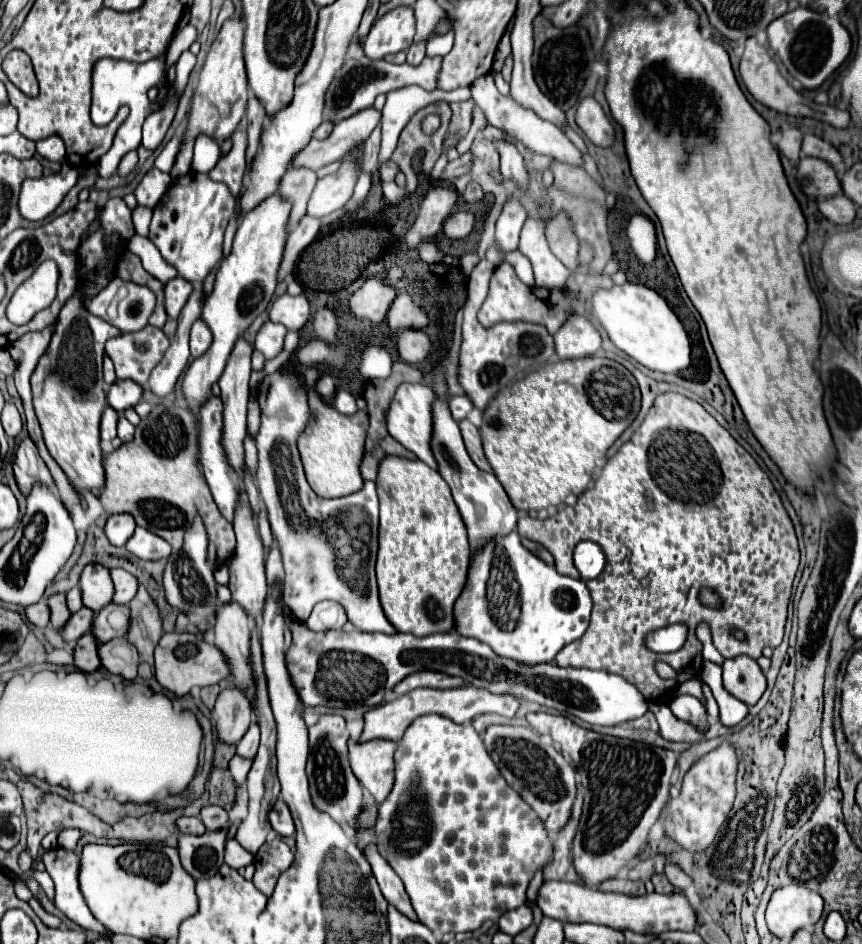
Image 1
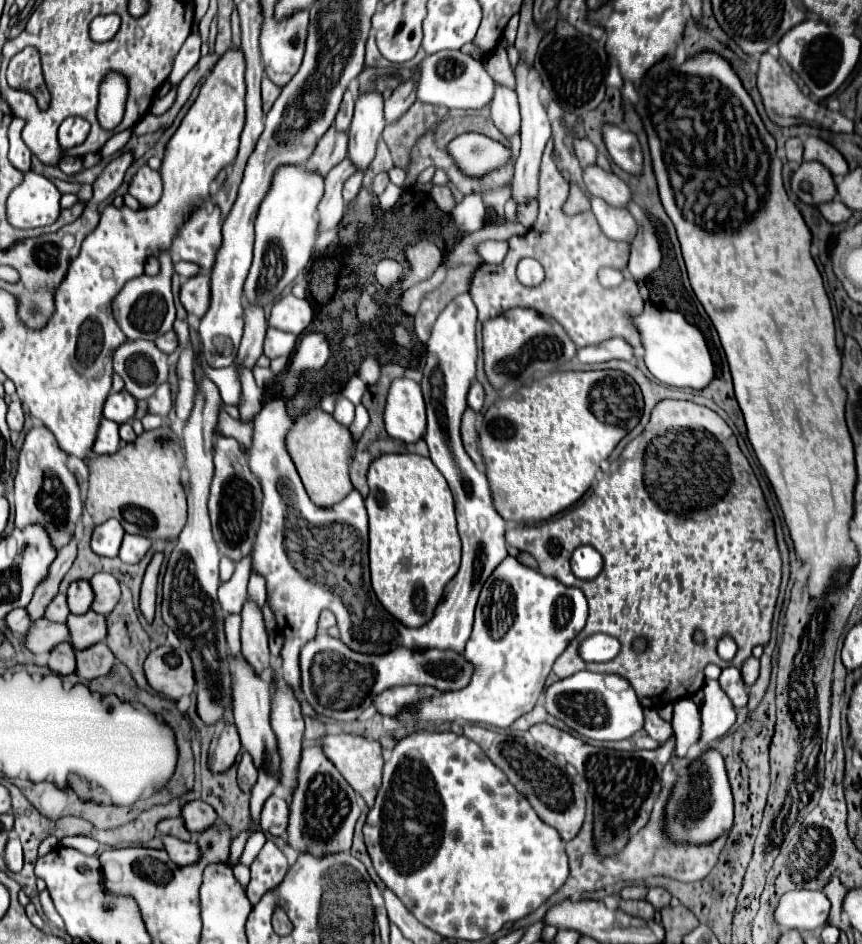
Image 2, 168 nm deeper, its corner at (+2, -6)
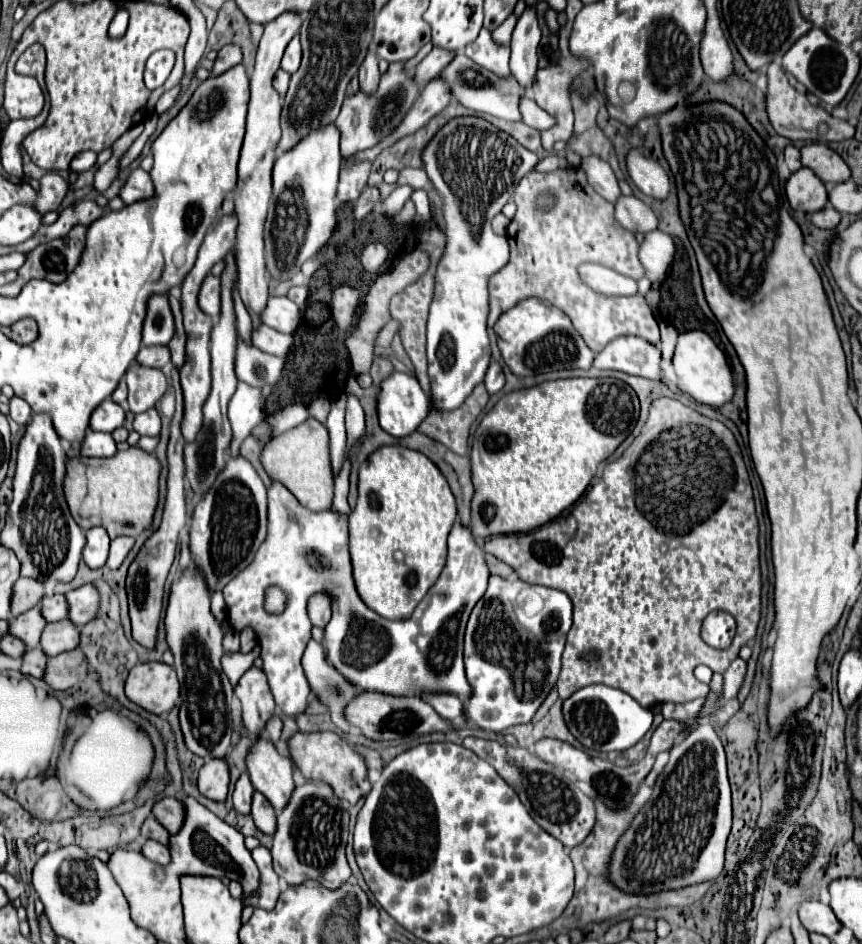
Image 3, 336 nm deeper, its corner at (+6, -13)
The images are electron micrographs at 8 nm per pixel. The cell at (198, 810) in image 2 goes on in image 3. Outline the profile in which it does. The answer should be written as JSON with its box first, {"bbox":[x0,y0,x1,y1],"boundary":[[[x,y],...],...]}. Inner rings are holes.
{"bbox":[153,797,185,835],"boundary":[[[165,797],[165,799],[161,799],[161,801],[155,803],[153,815],[155,815],[155,819],[157,819],[171,835],[175,835],[175,833],[179,833],[181,825],[185,823],[185,805],[183,805],[183,801],[179,801],[179,799]]]}

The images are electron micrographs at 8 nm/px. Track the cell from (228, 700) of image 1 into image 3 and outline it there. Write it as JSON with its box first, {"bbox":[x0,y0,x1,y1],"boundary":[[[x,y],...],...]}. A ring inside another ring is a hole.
{"bbox":[199,759,229,801],"boundary":[[[207,759],[199,771],[199,791],[213,799],[223,801],[229,787],[229,765],[227,759]]]}

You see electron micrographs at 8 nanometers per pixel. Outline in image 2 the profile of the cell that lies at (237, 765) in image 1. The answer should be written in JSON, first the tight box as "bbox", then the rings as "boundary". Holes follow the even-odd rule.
{"bbox":[163,836,199,866],"boundary":[[[163,836],[163,848],[177,866],[189,866],[199,860],[199,848],[195,842],[183,842],[173,836]]]}

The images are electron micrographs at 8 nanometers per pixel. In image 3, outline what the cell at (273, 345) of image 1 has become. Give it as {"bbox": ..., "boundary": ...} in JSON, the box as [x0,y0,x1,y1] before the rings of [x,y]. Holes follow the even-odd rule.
{"bbox":[253,325,293,359],"boundary":[[[261,325],[257,331],[253,331],[253,345],[257,349],[261,349],[263,353],[285,359],[291,353],[293,337],[285,335],[285,333],[279,333],[275,329],[269,329],[267,325]]]}

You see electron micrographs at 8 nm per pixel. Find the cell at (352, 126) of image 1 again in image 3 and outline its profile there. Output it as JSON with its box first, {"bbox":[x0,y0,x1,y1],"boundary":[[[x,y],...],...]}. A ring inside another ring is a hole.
{"bbox":[413,49,455,87],"boundary":[[[433,49],[415,69],[413,73],[413,81],[423,87],[425,83],[433,81],[437,77],[437,73],[441,73],[441,69],[453,59],[455,53],[445,53],[443,49]]]}

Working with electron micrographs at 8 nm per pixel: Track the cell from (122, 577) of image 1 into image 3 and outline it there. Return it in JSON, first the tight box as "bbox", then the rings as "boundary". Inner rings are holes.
{"bbox":[65,583,101,627],"boundary":[[[87,583],[75,591],[69,591],[65,597],[69,601],[69,619],[75,621],[75,625],[83,627],[97,617],[101,595],[93,583]]]}

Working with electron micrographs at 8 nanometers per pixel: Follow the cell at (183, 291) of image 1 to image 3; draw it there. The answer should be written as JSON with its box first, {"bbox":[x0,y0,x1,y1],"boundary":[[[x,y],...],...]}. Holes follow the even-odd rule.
{"bbox":[197,275,219,319],"boundary":[[[207,275],[203,279],[203,285],[201,285],[201,291],[199,291],[197,303],[199,303],[199,309],[205,315],[209,315],[213,319],[219,317],[219,277]]]}

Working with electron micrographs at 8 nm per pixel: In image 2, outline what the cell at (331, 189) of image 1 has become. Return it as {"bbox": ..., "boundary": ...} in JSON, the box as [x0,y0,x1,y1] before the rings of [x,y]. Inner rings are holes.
{"bbox":[349,90,387,170],"boundary":[[[377,90],[361,92],[355,100],[355,116],[349,128],[349,158],[359,170],[367,170],[387,124],[383,104],[385,98]]]}

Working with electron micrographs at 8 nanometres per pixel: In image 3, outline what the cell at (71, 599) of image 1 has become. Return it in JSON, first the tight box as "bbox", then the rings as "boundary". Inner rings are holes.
{"bbox":[9,605,47,649],"boundary":[[[35,605],[27,613],[19,615],[17,619],[9,619],[9,625],[11,625],[9,633],[15,635],[15,637],[19,637],[21,641],[25,641],[29,649],[39,643],[41,633],[47,627],[47,621],[45,621],[45,617],[41,615],[39,609],[41,609],[41,605]]]}

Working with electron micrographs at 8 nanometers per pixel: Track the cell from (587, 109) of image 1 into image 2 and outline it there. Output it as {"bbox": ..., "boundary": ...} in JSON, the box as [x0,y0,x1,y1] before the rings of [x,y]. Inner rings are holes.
{"bbox":[603,126,643,174],"boundary":[[[605,126],[603,128],[607,150],[617,166],[621,166],[625,172],[641,174],[643,172],[643,152],[637,136],[629,130],[623,130],[619,126]]]}

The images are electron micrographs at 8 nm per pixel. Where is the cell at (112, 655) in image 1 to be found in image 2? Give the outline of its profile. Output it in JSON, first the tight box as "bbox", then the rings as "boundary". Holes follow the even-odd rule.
{"bbox":[75,642,115,682],"boundary":[[[97,642],[97,644],[93,644],[93,646],[85,648],[85,650],[79,650],[75,660],[77,660],[75,674],[83,682],[83,680],[93,680],[93,678],[109,674],[115,656],[105,646],[105,642]]]}

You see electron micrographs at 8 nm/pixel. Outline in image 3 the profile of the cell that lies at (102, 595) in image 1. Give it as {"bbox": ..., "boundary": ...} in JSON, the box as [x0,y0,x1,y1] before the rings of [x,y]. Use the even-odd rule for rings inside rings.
{"bbox":[43,595,69,623],"boundary":[[[65,595],[43,597],[43,613],[45,613],[45,619],[47,619],[49,623],[51,623],[51,621],[67,619],[67,615],[69,615],[69,605],[67,605]]]}

